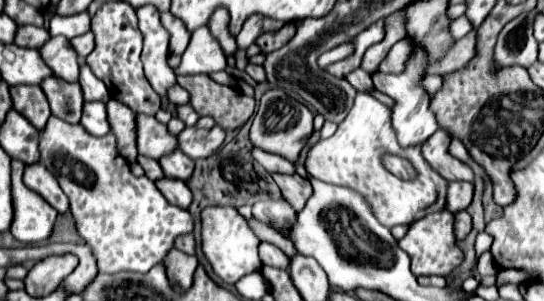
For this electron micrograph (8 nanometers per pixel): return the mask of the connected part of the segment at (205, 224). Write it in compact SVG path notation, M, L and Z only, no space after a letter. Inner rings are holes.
M206 207L200 213L202 225L202 251L210 261L214 273L224 281L234 285L244 275L260 271L262 261L258 257L260 239L250 231L246 219L234 207Z

